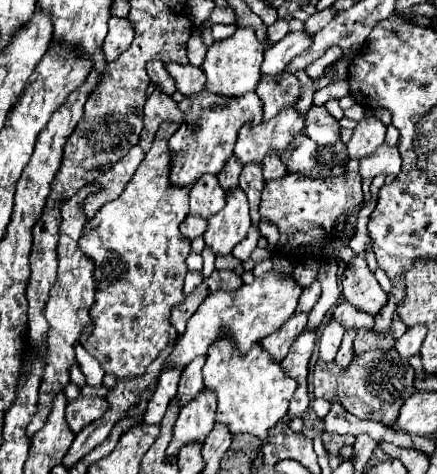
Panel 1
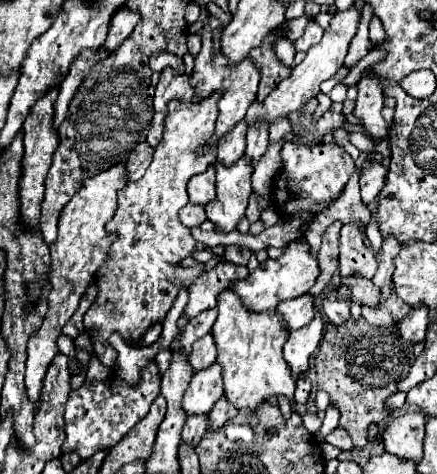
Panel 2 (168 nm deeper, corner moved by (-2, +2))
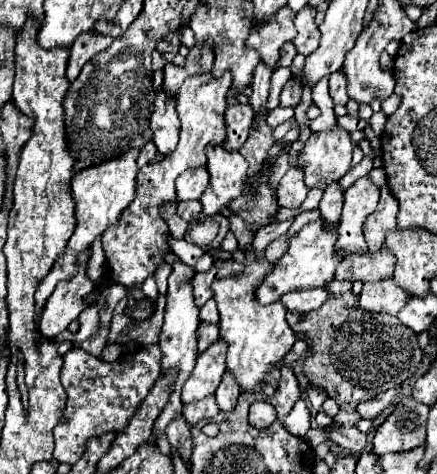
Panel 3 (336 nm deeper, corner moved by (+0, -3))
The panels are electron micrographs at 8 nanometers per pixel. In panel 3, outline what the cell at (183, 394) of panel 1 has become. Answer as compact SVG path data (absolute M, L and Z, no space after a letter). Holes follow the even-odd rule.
M201 322L199 324L199 330L197 330L197 338L199 338L199 354L203 354L211 344L215 344L219 340L217 326L215 324L207 324L207 322Z

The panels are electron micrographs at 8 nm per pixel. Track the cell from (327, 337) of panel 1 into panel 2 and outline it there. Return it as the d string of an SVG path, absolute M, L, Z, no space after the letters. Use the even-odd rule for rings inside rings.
M331 291L331 293L325 293L321 307L323 307L323 313L327 315L327 319L329 319L331 323L339 325L339 323L343 323L343 321L347 321L347 319L351 317L349 305L351 305L351 303L347 303L347 301L339 301L337 291Z

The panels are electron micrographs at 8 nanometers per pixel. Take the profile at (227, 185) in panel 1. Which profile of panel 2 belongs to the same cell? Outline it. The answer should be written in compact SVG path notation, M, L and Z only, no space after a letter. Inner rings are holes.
M239 121L239 125L235 125L235 129L231 129L231 133L227 133L227 137L223 137L223 141L219 141L219 155L217 155L219 163L233 165L239 157L243 157L245 133L247 133L247 125L243 125L243 121Z

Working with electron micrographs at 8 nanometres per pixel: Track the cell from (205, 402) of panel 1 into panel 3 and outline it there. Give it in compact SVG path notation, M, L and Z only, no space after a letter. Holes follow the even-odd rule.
M217 340L197 358L193 374L183 386L183 404L199 402L207 396L213 396L221 378L225 374L225 342Z

